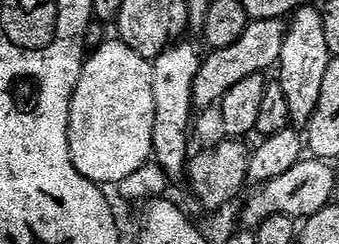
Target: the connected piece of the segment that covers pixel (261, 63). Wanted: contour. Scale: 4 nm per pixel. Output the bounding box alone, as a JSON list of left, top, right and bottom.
[193,19,287,110]

